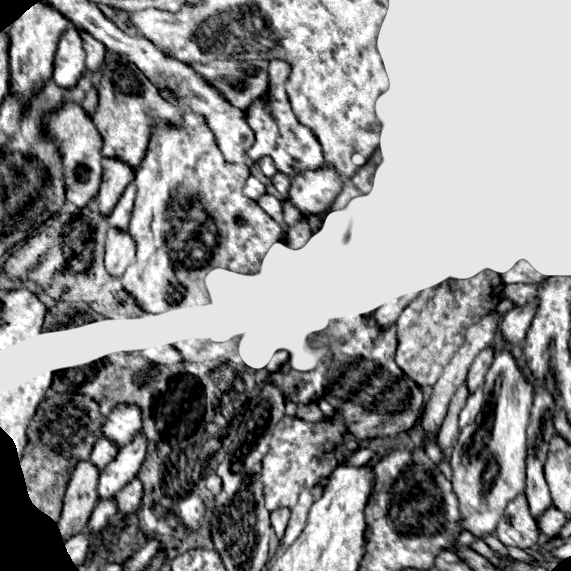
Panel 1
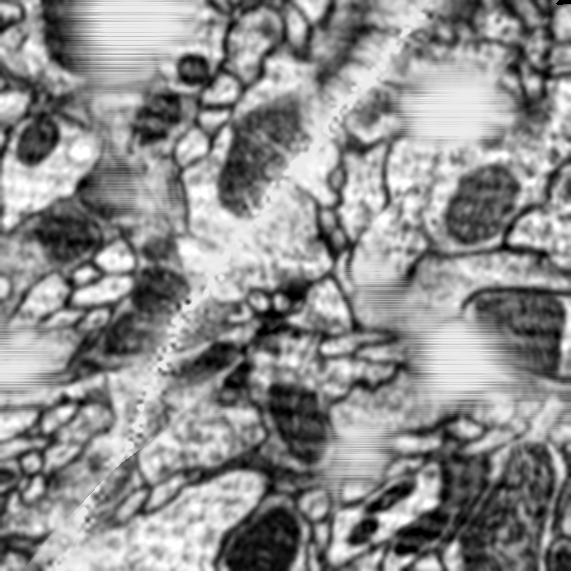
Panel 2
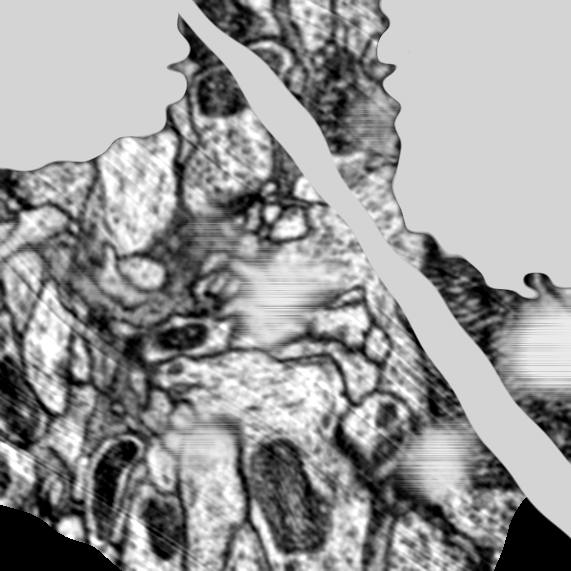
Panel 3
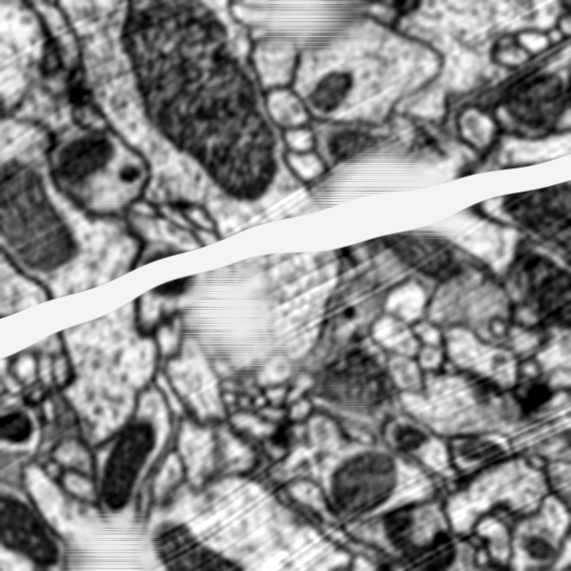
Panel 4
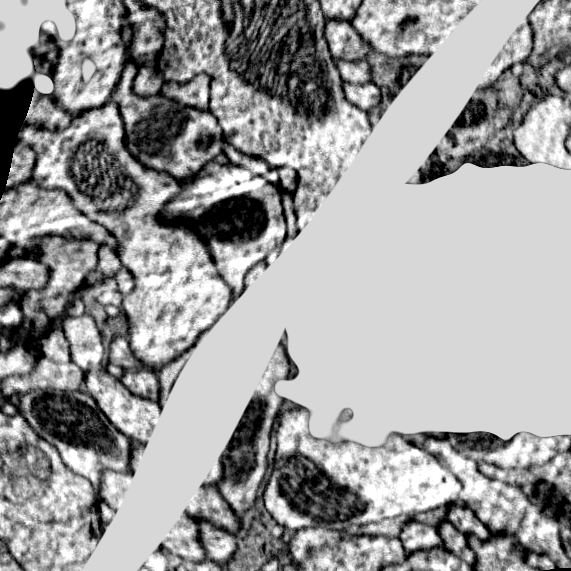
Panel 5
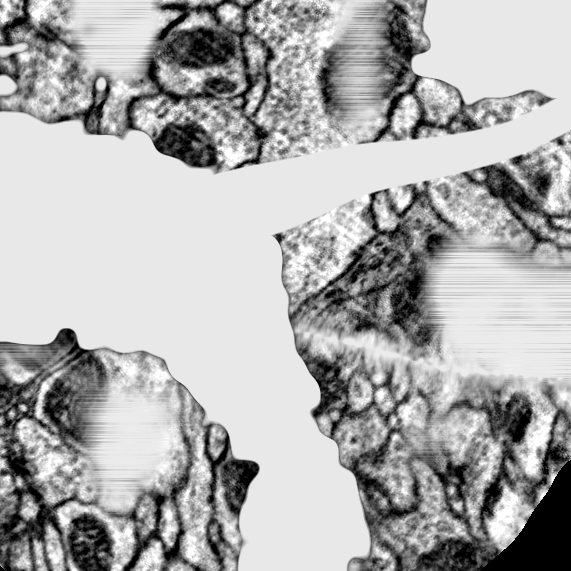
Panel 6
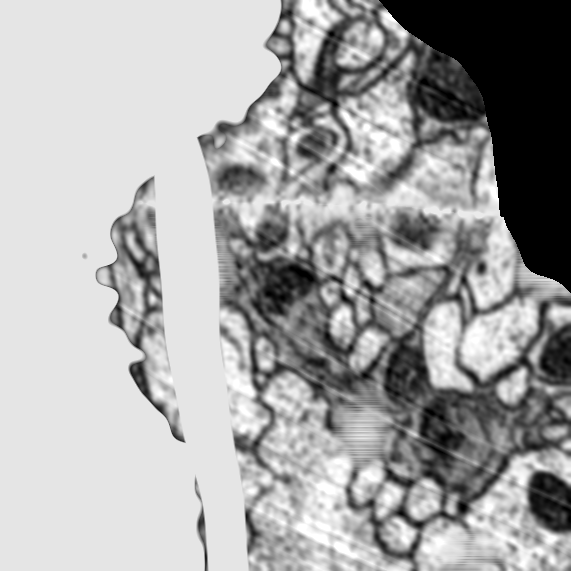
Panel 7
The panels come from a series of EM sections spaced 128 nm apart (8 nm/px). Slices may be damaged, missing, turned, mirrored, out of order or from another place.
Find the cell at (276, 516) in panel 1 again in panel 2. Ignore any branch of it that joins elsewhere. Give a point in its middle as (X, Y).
(134, 503)

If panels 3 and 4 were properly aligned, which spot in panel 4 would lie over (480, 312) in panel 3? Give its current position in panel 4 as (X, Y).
(227, 146)

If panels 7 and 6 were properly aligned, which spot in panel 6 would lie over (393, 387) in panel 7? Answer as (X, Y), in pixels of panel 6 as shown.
(403, 280)

